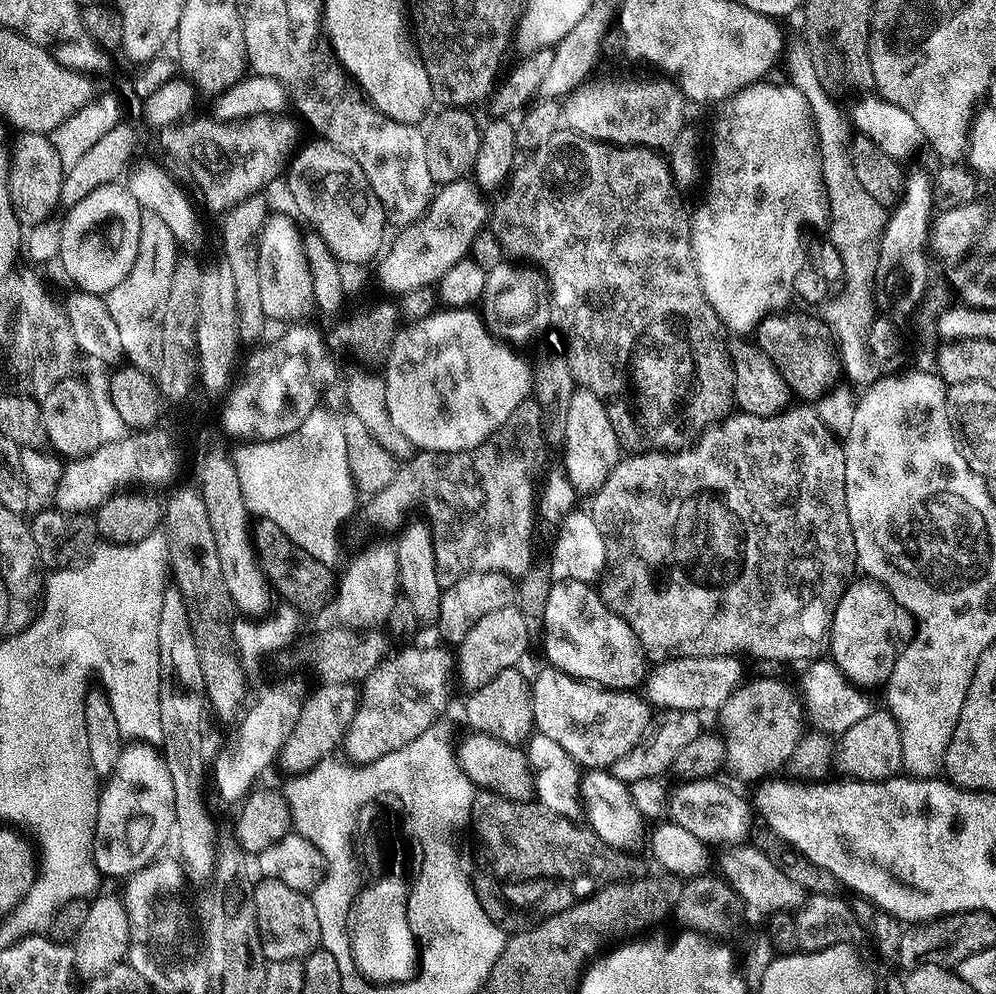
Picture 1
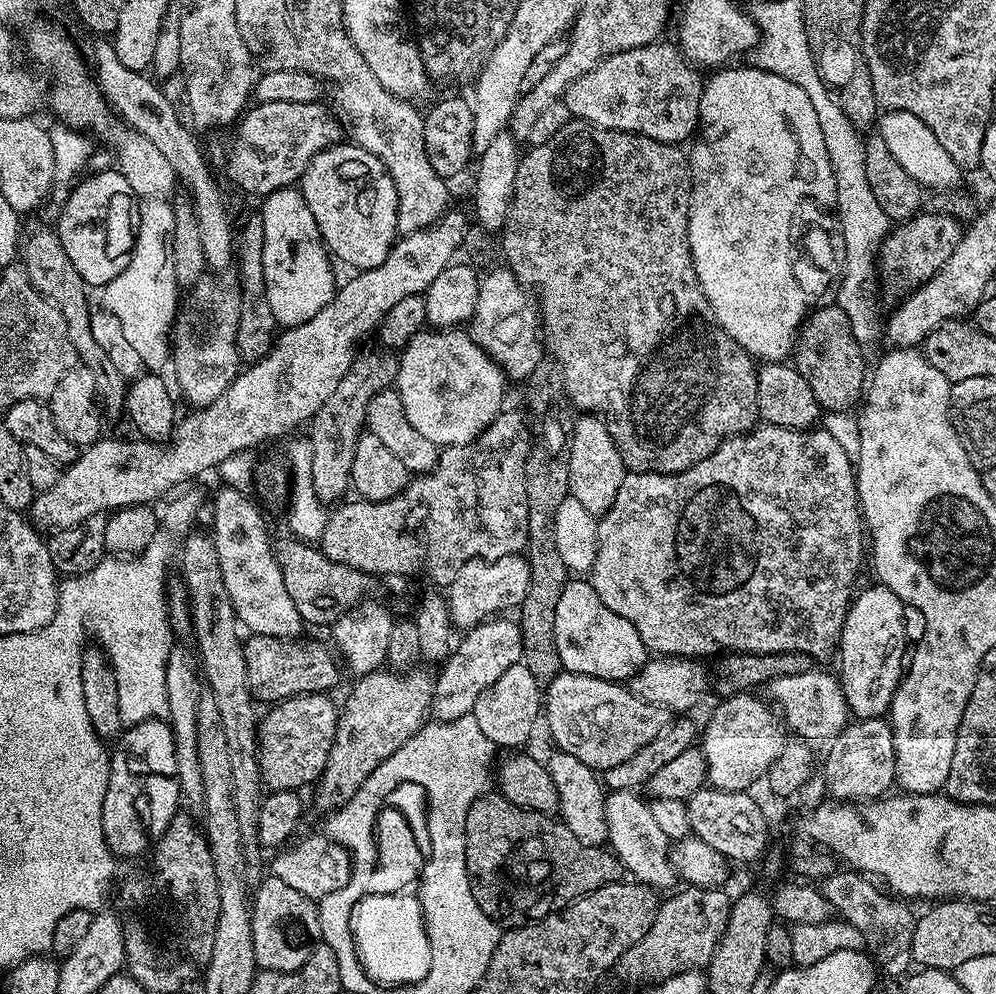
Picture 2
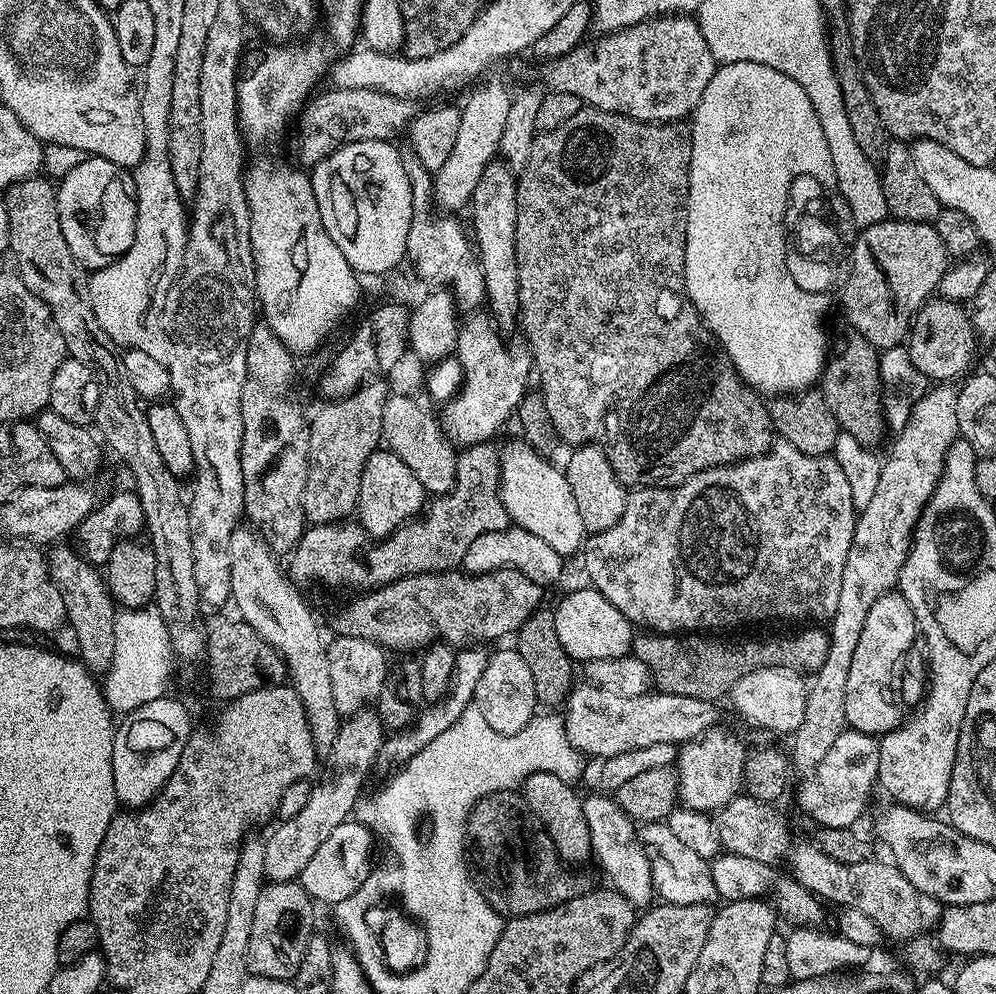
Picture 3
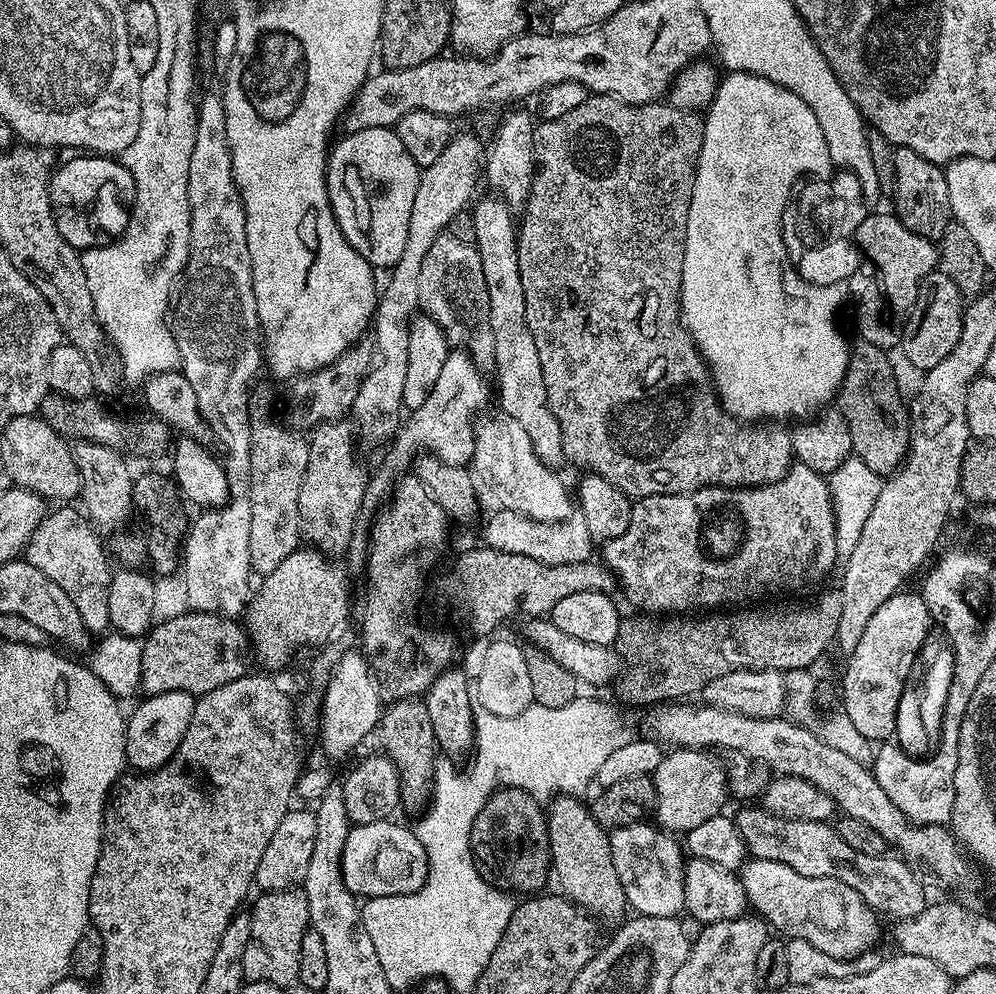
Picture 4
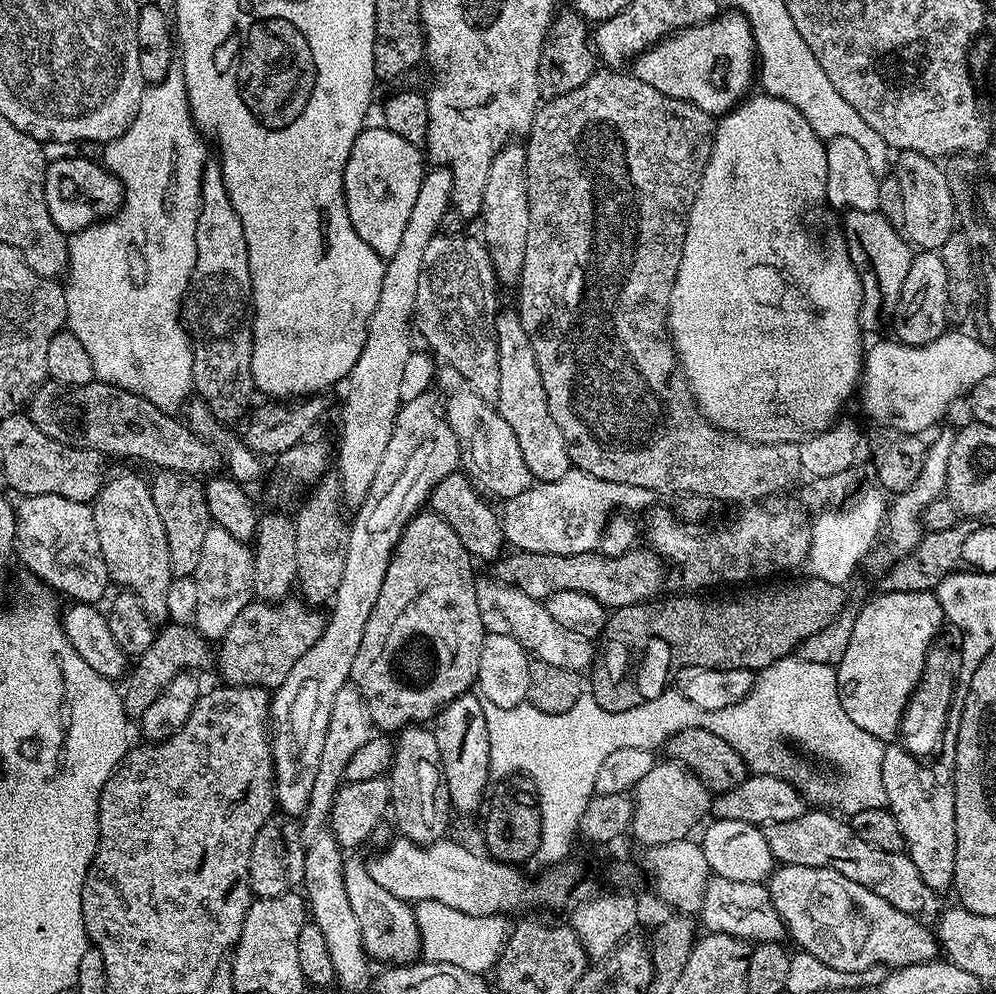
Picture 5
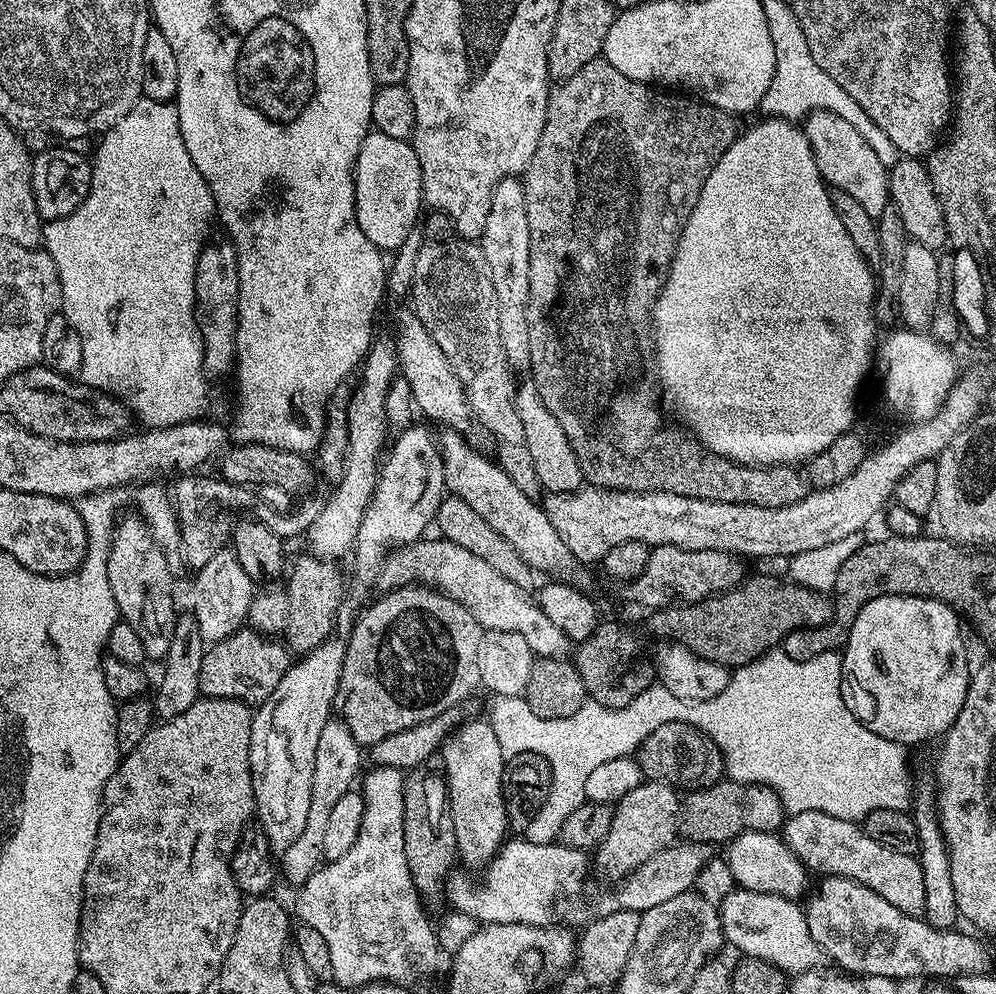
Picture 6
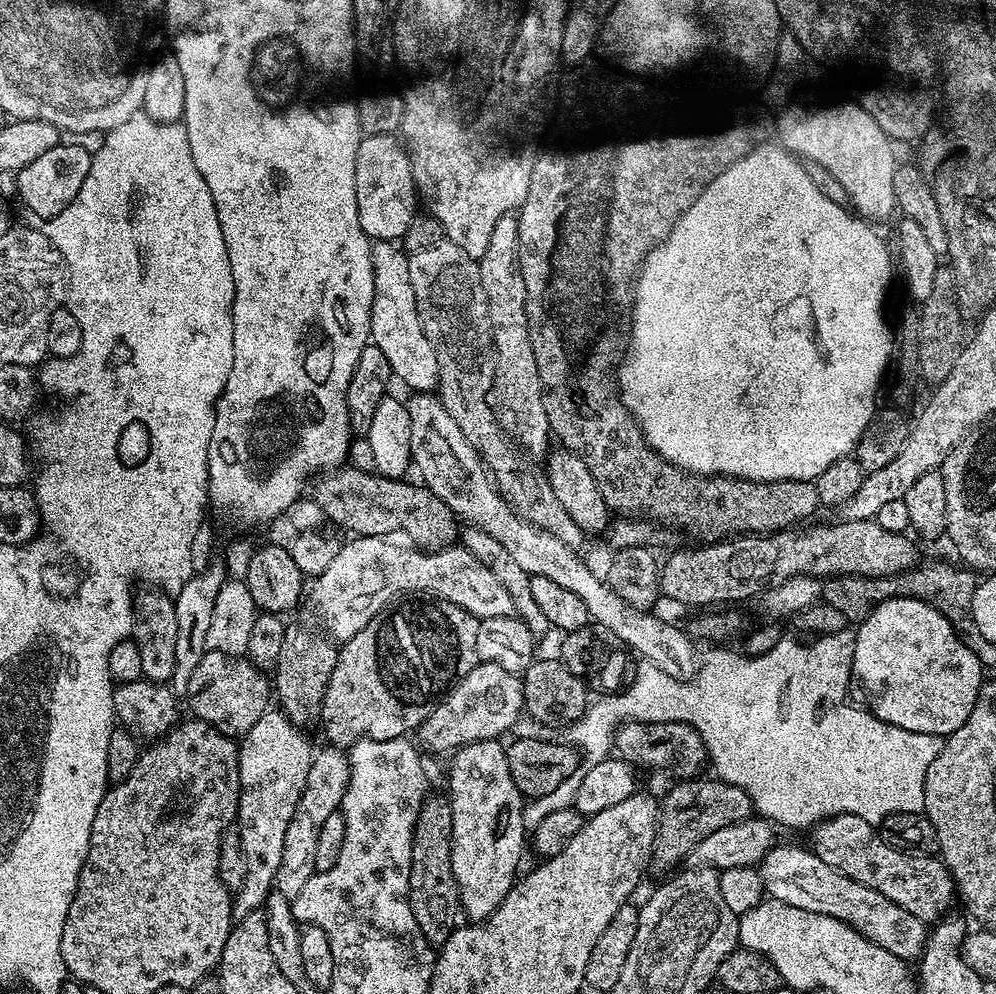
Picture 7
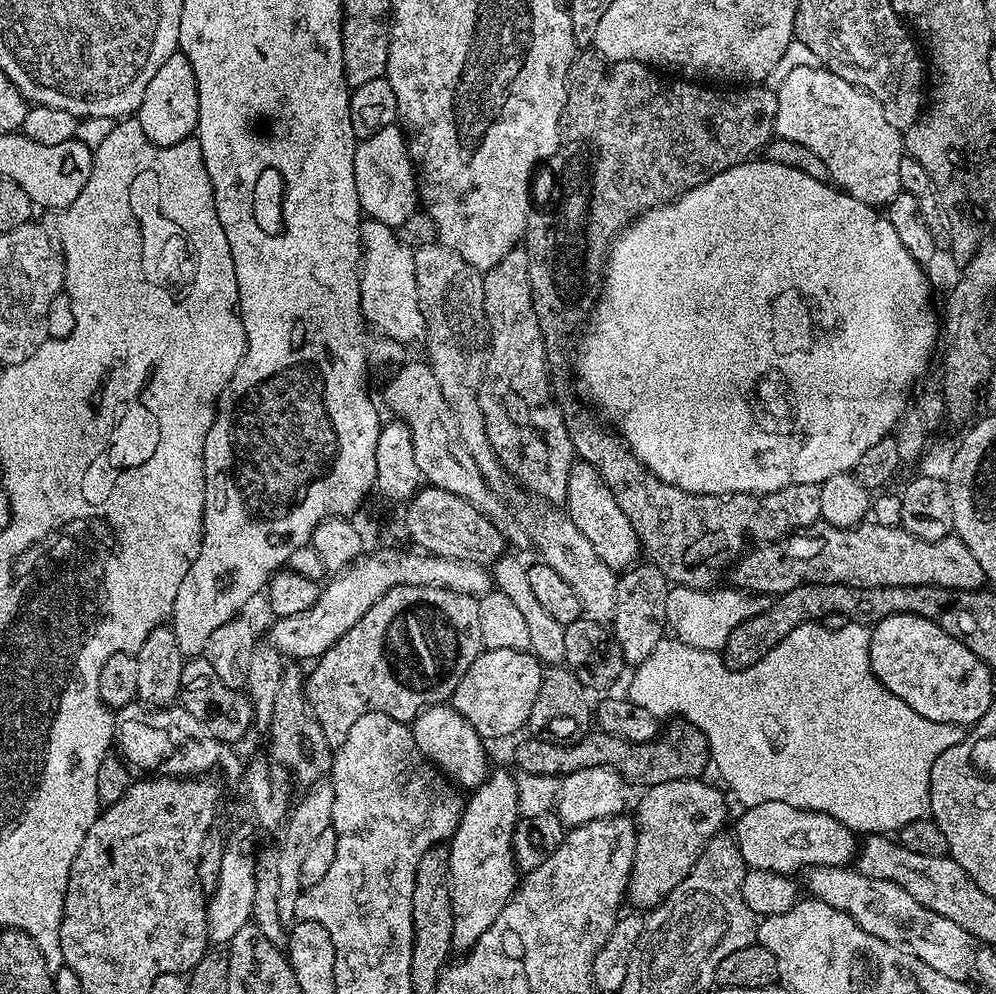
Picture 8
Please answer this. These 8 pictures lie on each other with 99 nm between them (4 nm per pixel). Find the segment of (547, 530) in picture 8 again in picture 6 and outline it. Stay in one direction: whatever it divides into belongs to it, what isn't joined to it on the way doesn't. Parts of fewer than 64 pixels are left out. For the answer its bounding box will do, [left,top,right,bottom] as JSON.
[411,238,542,497]

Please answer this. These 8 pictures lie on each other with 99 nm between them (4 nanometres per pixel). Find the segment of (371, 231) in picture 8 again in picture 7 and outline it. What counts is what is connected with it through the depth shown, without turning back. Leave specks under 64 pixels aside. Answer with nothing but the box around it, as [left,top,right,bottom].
[371,240,439,393]

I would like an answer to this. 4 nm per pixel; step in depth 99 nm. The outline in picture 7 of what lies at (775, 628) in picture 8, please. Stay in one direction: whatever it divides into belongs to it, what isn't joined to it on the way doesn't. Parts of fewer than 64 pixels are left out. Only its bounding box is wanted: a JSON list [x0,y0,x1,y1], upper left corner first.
[823,560,970,632]

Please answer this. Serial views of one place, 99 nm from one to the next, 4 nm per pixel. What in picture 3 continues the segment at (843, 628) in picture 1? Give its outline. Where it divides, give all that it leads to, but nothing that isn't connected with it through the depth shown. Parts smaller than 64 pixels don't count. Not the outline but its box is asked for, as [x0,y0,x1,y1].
[845,590,918,738]

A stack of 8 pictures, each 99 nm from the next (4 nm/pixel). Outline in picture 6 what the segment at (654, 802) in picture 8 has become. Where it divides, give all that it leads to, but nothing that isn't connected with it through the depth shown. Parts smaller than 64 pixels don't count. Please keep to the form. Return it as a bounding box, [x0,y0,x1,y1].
[678,778,785,842]

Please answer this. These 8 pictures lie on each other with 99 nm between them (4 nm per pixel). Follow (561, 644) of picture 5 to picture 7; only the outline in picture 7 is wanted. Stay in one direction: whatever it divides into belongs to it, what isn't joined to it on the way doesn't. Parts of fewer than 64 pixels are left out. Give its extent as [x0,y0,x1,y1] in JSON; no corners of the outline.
[310,532,516,642]

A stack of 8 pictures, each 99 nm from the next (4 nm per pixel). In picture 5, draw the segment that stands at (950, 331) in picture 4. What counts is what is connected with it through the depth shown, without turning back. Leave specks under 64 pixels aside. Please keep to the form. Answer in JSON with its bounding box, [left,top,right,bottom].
[890,250,950,348]

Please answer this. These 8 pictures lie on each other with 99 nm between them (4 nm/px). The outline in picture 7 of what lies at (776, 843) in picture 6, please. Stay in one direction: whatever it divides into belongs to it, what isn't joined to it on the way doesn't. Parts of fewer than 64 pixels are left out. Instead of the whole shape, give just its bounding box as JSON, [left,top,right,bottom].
[758,845,930,962]

